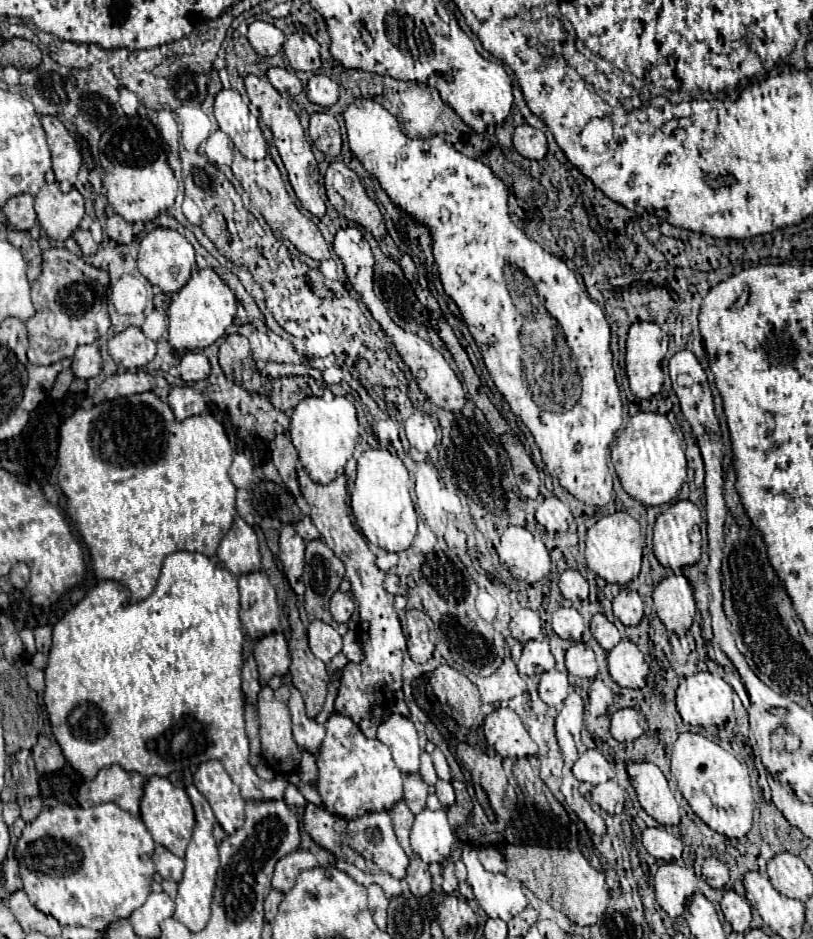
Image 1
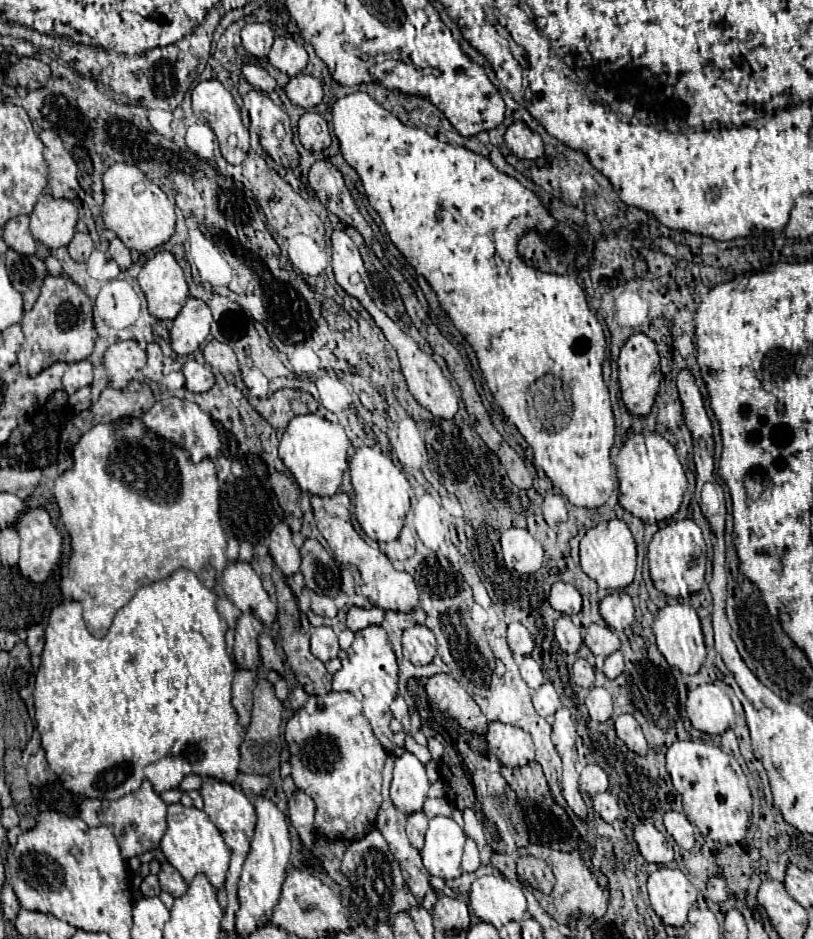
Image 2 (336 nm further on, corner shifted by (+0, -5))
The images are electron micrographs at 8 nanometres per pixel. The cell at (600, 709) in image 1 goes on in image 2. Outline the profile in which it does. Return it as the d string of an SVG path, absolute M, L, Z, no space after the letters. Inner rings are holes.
M591 688L585 706L589 710L591 720L595 722L607 722L613 716L613 702L611 694L605 688Z

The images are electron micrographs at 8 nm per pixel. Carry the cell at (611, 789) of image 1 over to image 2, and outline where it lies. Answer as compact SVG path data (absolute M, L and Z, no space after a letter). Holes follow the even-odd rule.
M603 792L593 796L593 808L595 812L605 820L605 822L615 822L619 816L619 806L617 806L617 798L611 792Z

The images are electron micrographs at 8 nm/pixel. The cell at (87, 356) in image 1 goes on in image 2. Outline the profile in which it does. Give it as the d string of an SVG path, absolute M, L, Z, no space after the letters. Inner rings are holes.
M89 360L69 364L67 372L63 374L63 390L67 394L75 394L79 388L89 386L93 382L93 366Z

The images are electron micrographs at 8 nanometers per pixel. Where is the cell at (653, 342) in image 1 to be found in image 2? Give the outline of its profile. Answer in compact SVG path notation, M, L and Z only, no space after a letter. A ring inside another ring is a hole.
M641 332L633 334L625 342L625 346L621 348L617 364L619 364L619 388L621 388L621 398L625 402L625 408L637 418L647 416L653 408L653 400L655 400L655 394L659 390L659 382L661 382L659 354L657 354L655 342Z

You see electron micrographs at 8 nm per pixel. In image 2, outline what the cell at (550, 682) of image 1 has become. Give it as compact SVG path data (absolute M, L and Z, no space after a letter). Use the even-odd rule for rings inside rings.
M547 682L543 684L535 694L533 694L533 702L535 702L535 708L539 710L539 714L543 716L549 716L555 712L557 708L557 692L553 690L553 686Z

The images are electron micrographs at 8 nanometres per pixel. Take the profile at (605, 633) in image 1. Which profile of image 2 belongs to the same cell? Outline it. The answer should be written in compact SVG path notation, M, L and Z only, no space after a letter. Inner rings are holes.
M591 624L585 632L583 642L587 644L587 648L595 654L595 656L609 656L613 652L619 650L619 638L615 636L615 632L609 626L599 626L599 624Z

